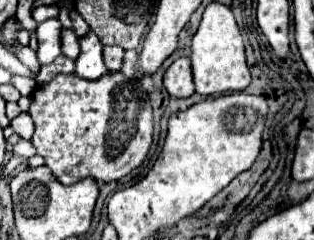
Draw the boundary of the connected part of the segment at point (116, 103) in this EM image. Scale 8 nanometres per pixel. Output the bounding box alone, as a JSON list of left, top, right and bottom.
[29,73,153,185]

